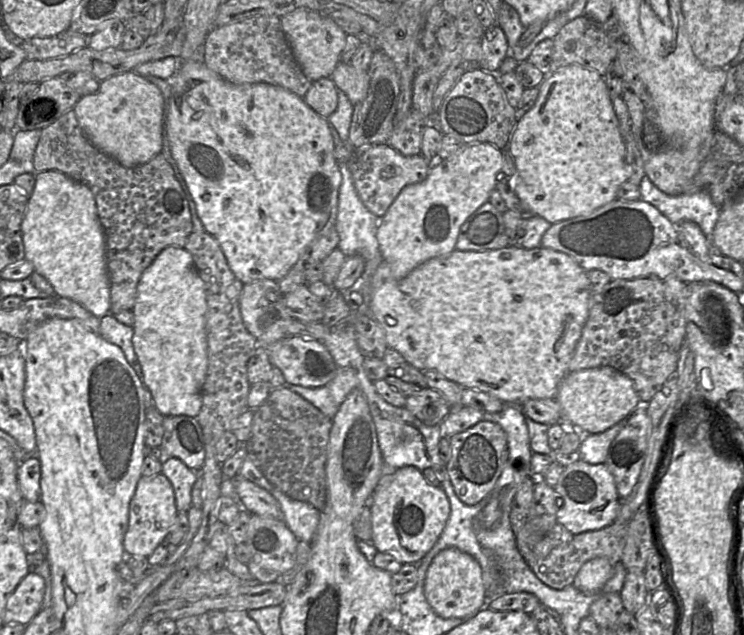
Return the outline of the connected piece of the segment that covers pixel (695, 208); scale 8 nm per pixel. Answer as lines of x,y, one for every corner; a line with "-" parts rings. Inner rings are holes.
645,175
640,182
643,201
656,207
673,224
693,221
699,225
708,241
718,220
720,208
705,191
693,191
671,196
659,190

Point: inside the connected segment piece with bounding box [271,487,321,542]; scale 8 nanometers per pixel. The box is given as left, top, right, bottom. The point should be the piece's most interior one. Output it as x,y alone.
302,519

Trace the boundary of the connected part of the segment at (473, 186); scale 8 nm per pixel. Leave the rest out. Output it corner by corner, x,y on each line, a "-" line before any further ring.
472,143
462,145
459,150
445,159
436,159
429,167
429,173
425,180
405,186
396,199
389,206
386,213
378,221
377,241
379,244
379,251
384,261
386,261
391,269
391,273
395,279
403,279
414,268
421,263
435,257
444,256
455,249
456,241
459,235
462,224
470,217
481,205
488,202
492,190
495,189
497,174
502,169
504,164
504,152
490,143

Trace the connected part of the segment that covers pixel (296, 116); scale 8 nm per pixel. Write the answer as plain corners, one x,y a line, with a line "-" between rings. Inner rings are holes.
201,59
179,60
178,70
170,82
171,99
170,111
166,121
166,136
173,157
195,201
197,213
205,231
217,240
230,269
243,284
260,279
280,280
289,272
304,249
321,231
336,224
341,173
339,164
334,157
335,143
328,120
310,108
302,97
280,86
267,83
233,84
209,69

